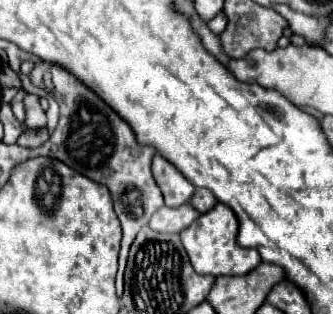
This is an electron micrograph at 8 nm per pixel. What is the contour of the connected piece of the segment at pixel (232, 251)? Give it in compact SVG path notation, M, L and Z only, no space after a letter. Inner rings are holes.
M217 204L213 210L201 214L185 232L181 232L181 242L187 250L187 256L197 274L211 274L211 276L243 276L247 270L251 272L261 262L261 256L253 248L241 248L235 242L237 238L237 216L225 204Z

